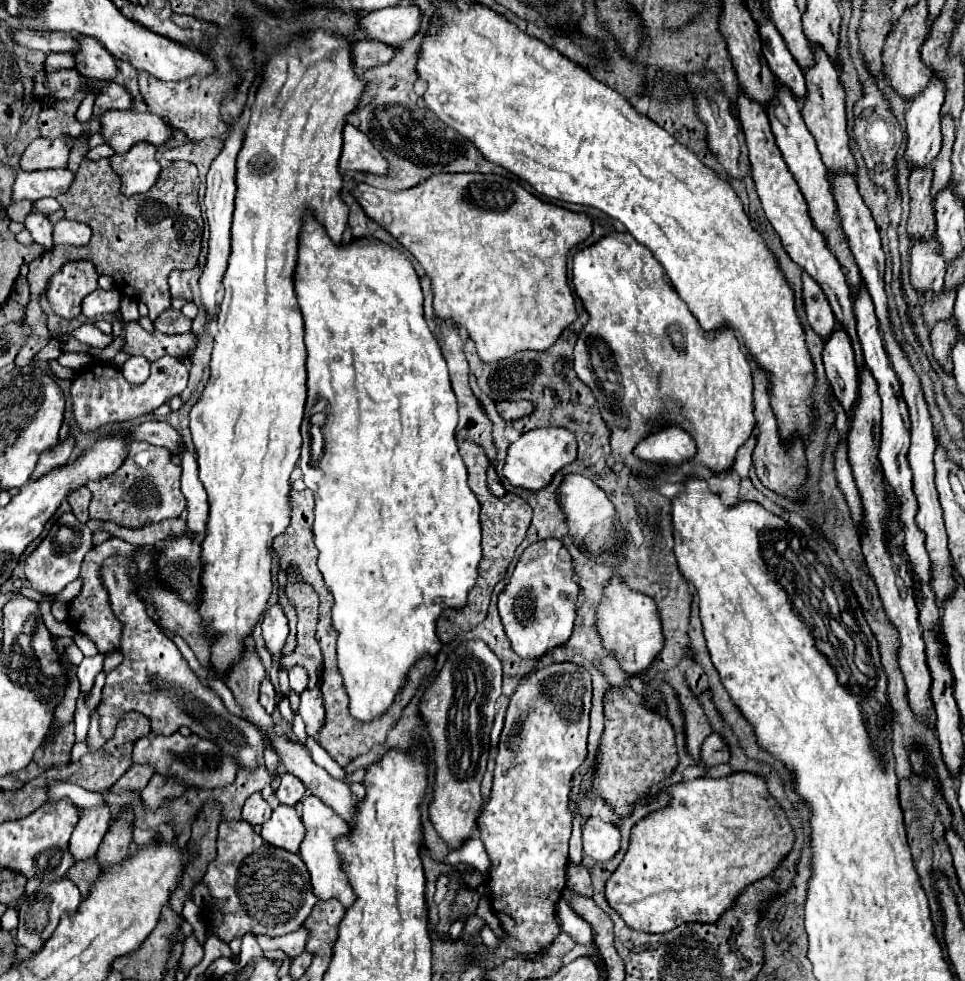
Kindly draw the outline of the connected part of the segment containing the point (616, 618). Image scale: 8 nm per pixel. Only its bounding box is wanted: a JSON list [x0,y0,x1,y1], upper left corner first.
[598,577,664,673]

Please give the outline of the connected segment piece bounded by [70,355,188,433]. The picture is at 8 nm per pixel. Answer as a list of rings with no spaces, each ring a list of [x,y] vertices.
[[[178,357],[156,359],[152,363],[150,377],[142,385],[132,385],[124,379],[122,371],[112,363],[92,363],[90,369],[82,369],[76,373],[74,381],[70,383],[70,399],[72,399],[72,413],[74,421],[82,433],[94,433],[104,425],[122,423],[140,415],[146,415],[166,403],[170,397],[180,395],[188,381],[188,369],[180,363]]]

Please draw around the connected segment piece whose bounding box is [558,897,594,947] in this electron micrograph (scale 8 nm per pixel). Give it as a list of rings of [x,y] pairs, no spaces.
[[[564,897],[560,899],[558,903],[558,917],[562,921],[562,931],[568,933],[578,945],[586,945],[586,947],[594,947],[592,943],[592,929],[590,925],[580,917],[576,915],[564,901]]]

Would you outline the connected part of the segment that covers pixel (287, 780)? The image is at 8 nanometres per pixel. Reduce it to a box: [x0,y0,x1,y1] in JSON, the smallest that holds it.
[276,773,306,807]

